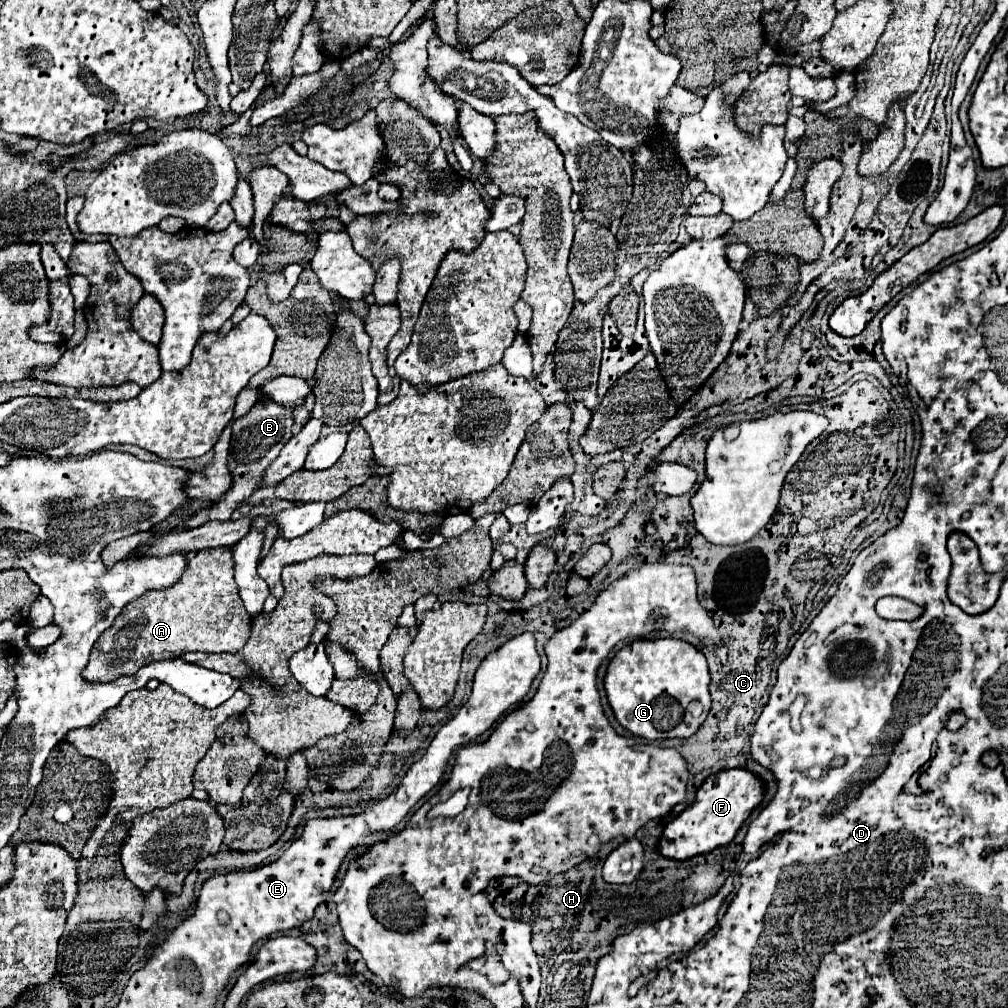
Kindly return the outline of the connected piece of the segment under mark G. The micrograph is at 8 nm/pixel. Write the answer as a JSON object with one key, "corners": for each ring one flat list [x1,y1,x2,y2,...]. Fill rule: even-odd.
{"corners":[[636,639,612,657,604,677,604,689,616,721,646,739,684,739,694,735,710,711,708,685,706,657,694,645,680,639],[692,701,702,703,700,717,688,711]]}

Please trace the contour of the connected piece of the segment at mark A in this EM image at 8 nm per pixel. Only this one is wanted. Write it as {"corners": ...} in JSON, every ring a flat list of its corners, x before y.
{"corners":[[230,547,202,549,190,557,188,571,182,575,180,583,164,591,150,591,150,593,146,591,140,599,128,603,120,611,114,623,94,643,90,661,86,669,82,671,82,679,86,679,88,683,110,683,122,675,134,675,140,667,148,663,176,659,186,651,238,653,250,637,250,623,252,623,252,617,246,613,244,603,238,595,238,585,234,581,232,549]]}

